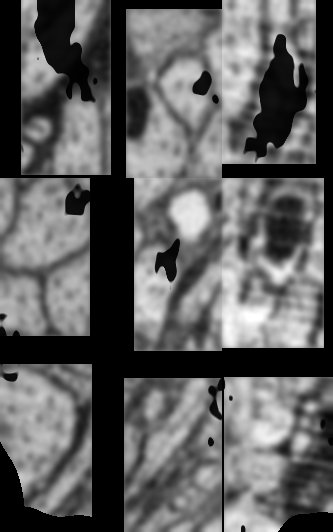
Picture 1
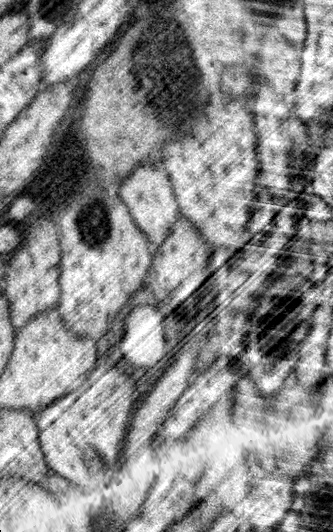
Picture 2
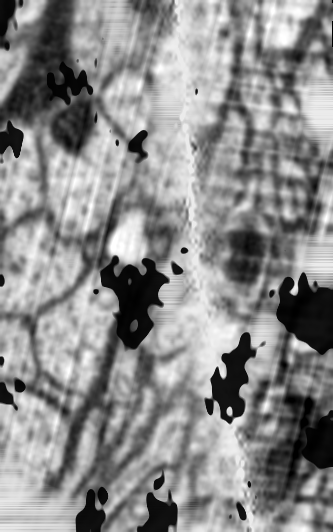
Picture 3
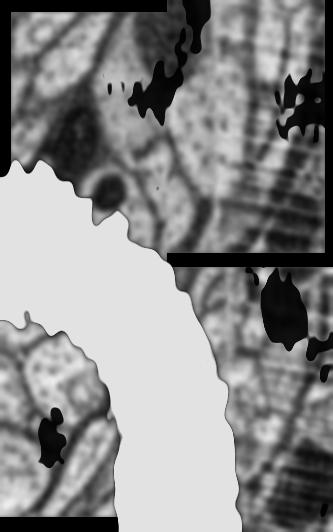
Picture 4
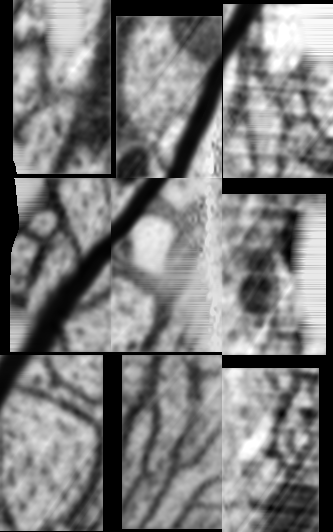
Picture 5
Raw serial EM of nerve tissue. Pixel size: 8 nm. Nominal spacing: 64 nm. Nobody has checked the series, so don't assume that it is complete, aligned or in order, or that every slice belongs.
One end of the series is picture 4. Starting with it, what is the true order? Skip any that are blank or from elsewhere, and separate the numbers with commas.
4, 2, 1, 3, 5

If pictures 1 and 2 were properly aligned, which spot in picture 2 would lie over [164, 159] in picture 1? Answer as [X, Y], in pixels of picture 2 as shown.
[127, 261]

